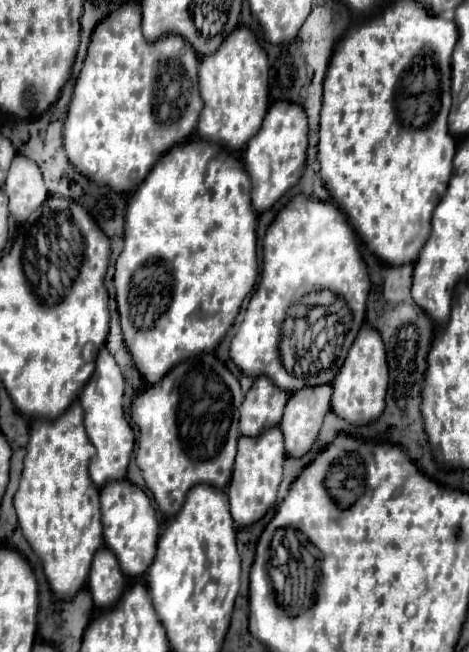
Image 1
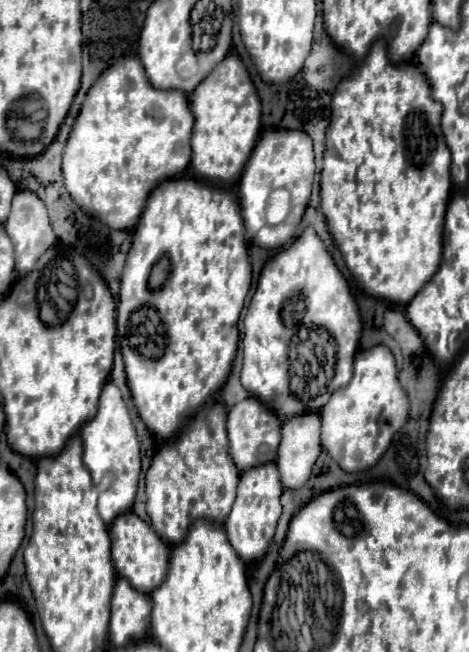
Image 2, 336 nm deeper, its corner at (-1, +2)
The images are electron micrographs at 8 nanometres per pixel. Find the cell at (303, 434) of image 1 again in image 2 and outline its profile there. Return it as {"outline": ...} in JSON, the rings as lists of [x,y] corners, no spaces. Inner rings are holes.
{"outline":[[[317,413],[293,415],[283,423],[277,467],[283,487],[299,489],[311,477],[311,469],[321,455],[321,417]]]}

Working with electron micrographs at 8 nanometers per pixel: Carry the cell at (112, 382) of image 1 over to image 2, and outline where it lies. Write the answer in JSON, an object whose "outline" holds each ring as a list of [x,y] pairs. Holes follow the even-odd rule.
{"outline":[[[107,381],[103,385],[101,397],[99,397],[99,409],[93,419],[83,423],[81,427],[81,439],[83,439],[83,465],[89,469],[91,479],[95,485],[101,487],[97,509],[101,519],[109,525],[119,511],[129,511],[133,507],[133,499],[137,493],[139,473],[141,473],[141,457],[139,457],[139,439],[135,433],[135,425],[129,417],[129,409],[121,397],[119,387],[113,381]],[[111,475],[111,483],[105,485],[103,479]]]}

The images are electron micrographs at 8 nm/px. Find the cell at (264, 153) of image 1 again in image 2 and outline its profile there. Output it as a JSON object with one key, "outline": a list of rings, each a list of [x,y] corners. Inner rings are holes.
{"outline":[[[271,129],[271,131],[262,132],[261,139],[257,141],[251,153],[251,159],[247,161],[241,181],[239,181],[239,203],[243,211],[247,239],[251,243],[265,249],[275,249],[275,247],[285,245],[293,237],[295,227],[301,221],[301,215],[309,203],[313,175],[315,175],[313,143],[305,131]],[[277,189],[285,189],[289,193],[289,213],[281,223],[271,225],[267,221],[269,197]]]}

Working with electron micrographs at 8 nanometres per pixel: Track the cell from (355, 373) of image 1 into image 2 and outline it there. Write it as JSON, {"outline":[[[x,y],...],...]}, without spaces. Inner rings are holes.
{"outline":[[[377,345],[355,355],[353,379],[347,387],[333,391],[321,409],[321,445],[345,471],[363,471],[373,467],[387,451],[391,437],[407,421],[407,397],[397,381],[397,367],[389,347]]]}

